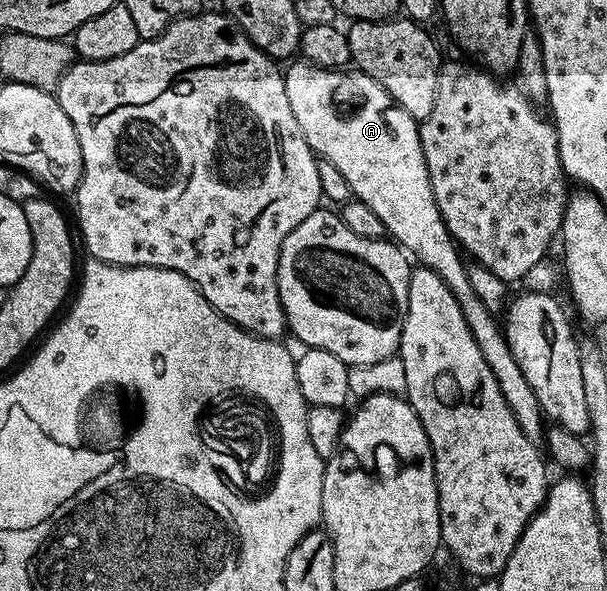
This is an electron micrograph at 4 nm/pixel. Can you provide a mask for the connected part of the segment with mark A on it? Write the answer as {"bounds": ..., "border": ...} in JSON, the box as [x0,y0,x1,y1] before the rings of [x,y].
{"bounds":[285,60,545,443],"border":[[[302,60],[292,61],[288,66],[291,67],[286,67],[285,70],[285,92],[289,96],[289,108],[293,108],[293,116],[297,116],[297,124],[301,124],[301,132],[311,149],[322,161],[333,164],[333,168],[337,168],[337,172],[345,176],[352,195],[369,204],[373,212],[377,212],[381,224],[385,224],[387,234],[418,265],[437,272],[437,276],[445,280],[445,288],[449,288],[457,304],[461,304],[461,312],[465,316],[465,322],[469,324],[469,332],[473,332],[473,340],[477,340],[477,348],[481,348],[481,356],[485,356],[485,364],[489,364],[489,372],[493,372],[493,380],[497,380],[497,388],[501,388],[501,396],[505,396],[505,404],[509,404],[509,412],[513,412],[517,428],[525,432],[530,442],[542,443],[545,438],[545,415],[541,404],[537,404],[537,396],[533,396],[529,380],[525,380],[517,360],[513,360],[500,319],[491,314],[482,303],[481,297],[473,292],[466,274],[468,263],[447,230],[445,220],[437,208],[437,200],[433,200],[433,188],[429,184],[429,172],[425,168],[425,156],[419,139],[419,122],[409,116],[405,108],[398,106],[389,96],[389,92],[381,88],[381,84],[377,84],[377,80],[362,74],[357,68],[323,70],[320,66],[313,66]]]}

